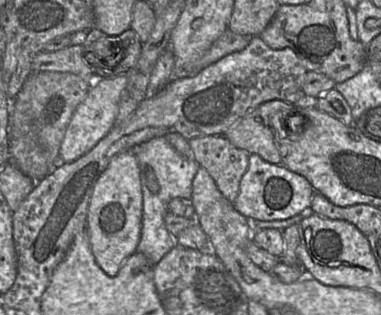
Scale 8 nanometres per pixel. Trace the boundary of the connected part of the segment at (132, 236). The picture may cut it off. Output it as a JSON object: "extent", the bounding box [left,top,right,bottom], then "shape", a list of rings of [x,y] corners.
{"extent":[86,150,143,277],"shape":[[[132,150],[115,155],[96,181],[89,201],[86,229],[91,249],[98,265],[111,277],[116,276],[125,260],[137,252],[141,237],[143,215],[143,195],[140,173],[141,170],[137,158]]]}

